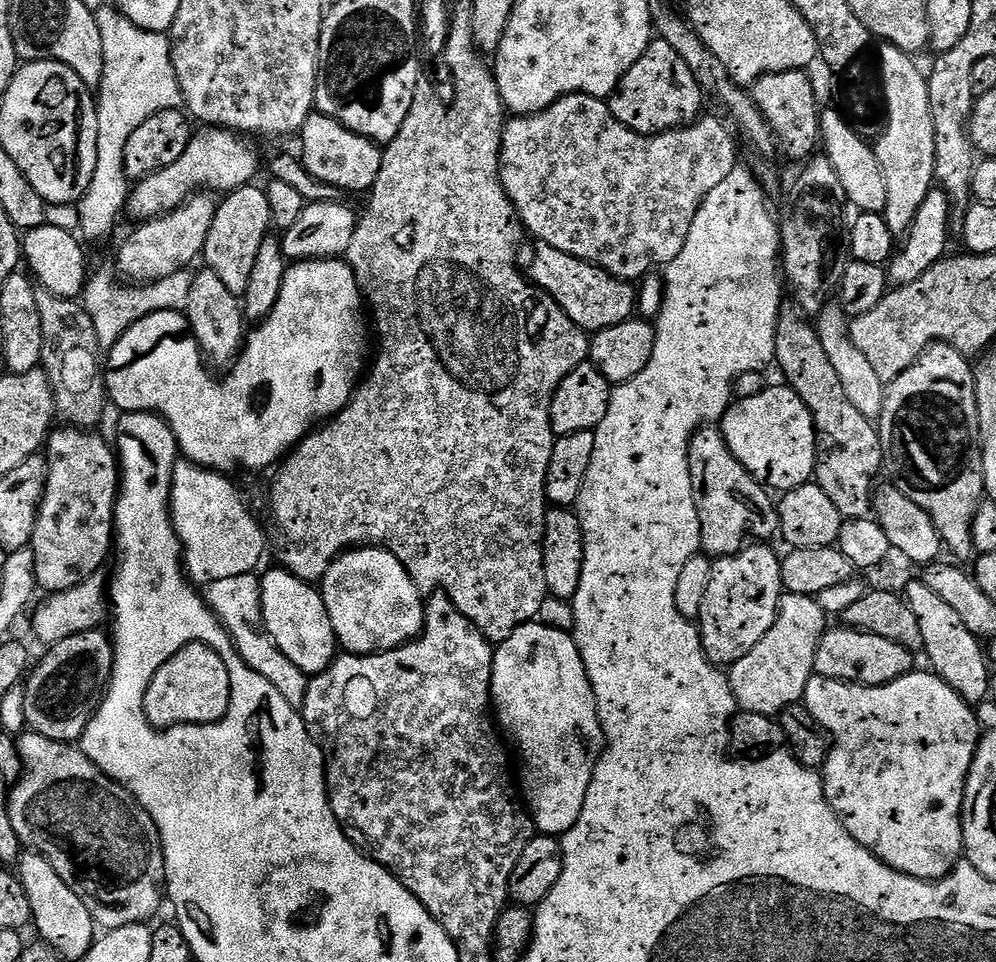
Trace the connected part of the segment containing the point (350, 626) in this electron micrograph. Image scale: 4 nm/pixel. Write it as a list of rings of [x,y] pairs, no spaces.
[[[365,546],[343,552],[329,566],[322,581],[322,595],[330,622],[334,626],[339,647],[353,656],[371,656],[373,652],[388,652],[416,639],[424,630],[425,597],[416,589],[406,566],[393,552],[385,548]]]

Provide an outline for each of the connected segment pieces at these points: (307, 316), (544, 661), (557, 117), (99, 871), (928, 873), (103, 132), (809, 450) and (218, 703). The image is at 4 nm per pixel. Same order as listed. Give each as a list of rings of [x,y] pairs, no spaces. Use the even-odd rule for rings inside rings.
[[[333,258],[330,260],[296,262],[284,273],[282,292],[278,294],[278,302],[274,306],[274,310],[263,322],[255,325],[256,332],[249,331],[247,333],[235,364],[227,369],[226,375],[228,377],[225,380],[215,380],[211,376],[213,373],[204,359],[203,352],[200,351],[200,344],[189,329],[188,317],[183,311],[155,312],[146,318],[142,318],[138,323],[132,324],[128,331],[124,333],[123,338],[107,353],[106,371],[103,373],[106,396],[111,403],[113,400],[120,407],[119,411],[121,413],[154,412],[157,416],[163,416],[171,426],[172,433],[176,435],[177,449],[181,453],[190,454],[192,463],[198,466],[209,468],[212,472],[223,472],[225,474],[233,474],[232,472],[238,471],[240,467],[244,467],[248,472],[260,472],[263,468],[270,467],[271,464],[273,466],[279,465],[309,432],[331,420],[342,409],[348,407],[348,401],[351,400],[353,391],[358,384],[358,377],[366,368],[364,355],[368,352],[368,336],[364,333],[364,316],[366,320],[366,312],[362,307],[362,293],[356,281],[356,276],[352,273],[352,267],[343,259]]]
[[[529,622],[523,624],[521,628],[514,630],[514,634],[510,634],[510,638],[499,641],[492,657],[492,703],[494,705],[494,716],[499,727],[503,729],[506,736],[506,731],[508,731],[509,737],[507,736],[507,739],[509,741],[512,739],[516,743],[516,752],[520,755],[521,762],[524,763],[520,768],[520,772],[518,768],[518,788],[522,793],[522,799],[528,811],[532,814],[532,821],[536,824],[537,833],[560,838],[563,837],[564,833],[572,829],[574,822],[578,822],[578,818],[582,814],[582,806],[586,806],[586,794],[598,759],[596,739],[599,741],[602,733],[600,731],[600,719],[596,713],[596,699],[590,686],[590,678],[586,674],[586,666],[582,662],[582,654],[578,650],[575,639],[567,631],[564,633],[560,628],[551,628],[548,624],[540,623]]]
[[[564,96],[546,110],[532,116],[512,116],[505,123],[500,181],[529,237],[597,264],[619,280],[636,282],[653,271],[652,264],[666,266],[682,254],[690,222],[694,222],[706,194],[738,166],[729,125],[707,116],[673,132],[643,136],[622,126],[601,97]]]
[[[31,730],[25,731],[19,737],[18,749],[20,751],[20,779],[11,785],[12,792],[7,793],[8,809],[10,810],[10,826],[14,826],[14,834],[18,834],[21,845],[25,849],[37,852],[39,856],[44,856],[50,866],[58,873],[58,878],[86,902],[86,910],[95,918],[97,925],[101,929],[121,928],[131,924],[143,924],[151,921],[151,916],[160,908],[160,903],[166,900],[166,881],[164,879],[164,847],[160,841],[160,831],[157,830],[156,824],[152,817],[136,803],[136,800],[129,793],[128,789],[120,787],[120,783],[111,780],[108,775],[100,771],[94,764],[88,762],[88,756],[85,752],[80,751],[75,743],[65,742],[62,740],[51,740],[42,734]]]
[[[913,670],[907,672],[904,676],[899,676],[896,680],[891,680],[889,684],[879,684],[873,688],[867,688],[865,684],[854,684],[846,680],[831,680],[830,678],[822,678],[821,676],[813,674],[810,678],[810,682],[806,686],[804,691],[804,698],[802,701],[805,708],[810,710],[810,714],[820,723],[820,727],[824,729],[825,733],[830,737],[831,748],[828,754],[827,760],[824,761],[822,769],[822,779],[824,781],[824,793],[828,799],[828,804],[832,809],[836,811],[836,817],[840,819],[841,826],[846,829],[852,837],[858,841],[862,846],[866,846],[866,850],[870,850],[879,860],[882,861],[886,866],[890,866],[894,870],[898,870],[902,874],[907,876],[913,876],[919,880],[941,880],[942,877],[950,875],[953,868],[957,864],[961,863],[962,853],[964,851],[964,825],[962,823],[962,817],[964,814],[964,788],[968,784],[968,772],[972,769],[972,760],[976,757],[976,748],[980,745],[980,721],[976,719],[976,713],[973,705],[967,704],[964,699],[951,688],[945,680],[937,676],[935,672],[931,670],[925,670],[925,672],[919,672],[919,670]]]
[[[112,6],[100,8],[95,14],[102,34],[104,69],[96,100],[98,162],[94,166],[94,178],[90,178],[90,186],[78,202],[79,235],[85,241],[106,239],[115,230],[116,219],[128,207],[130,181],[124,173],[124,151],[126,142],[130,142],[130,134],[134,134],[134,130],[138,130],[146,118],[162,110],[180,108],[184,103],[178,74],[174,70],[169,37],[162,32],[134,26],[130,18]]]
[[[766,386],[754,398],[739,398],[729,404],[718,424],[730,446],[730,454],[765,488],[776,494],[809,483],[816,471],[816,427],[806,402],[793,388]]]
[[[191,651],[174,654],[164,669],[154,674],[144,699],[144,713],[152,727],[163,730],[179,724],[213,724],[226,714],[230,706],[230,674],[226,674],[226,662],[216,662],[213,656],[204,654],[200,660],[204,672],[188,672],[192,657]]]

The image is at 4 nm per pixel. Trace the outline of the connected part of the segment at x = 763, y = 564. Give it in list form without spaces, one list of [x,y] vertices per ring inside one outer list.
[[[753,542],[733,556],[719,557],[712,565],[710,587],[706,589],[706,598],[702,602],[702,610],[698,617],[700,629],[700,646],[713,666],[731,666],[746,658],[762,638],[766,638],[766,630],[774,626],[776,615],[780,609],[780,597],[785,595],[780,569],[781,557],[764,542]]]

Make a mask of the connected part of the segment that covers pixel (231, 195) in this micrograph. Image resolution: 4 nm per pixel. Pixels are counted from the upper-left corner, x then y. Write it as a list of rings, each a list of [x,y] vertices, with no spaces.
[[[255,183],[235,188],[219,201],[214,214],[214,222],[210,226],[210,234],[206,234],[206,246],[202,257],[207,271],[218,274],[226,290],[230,290],[237,298],[243,297],[246,286],[250,286],[250,274],[254,271],[254,262],[258,259],[258,250],[262,250],[262,242],[270,235],[272,219],[270,210],[272,202],[269,193],[263,187],[256,188]]]

